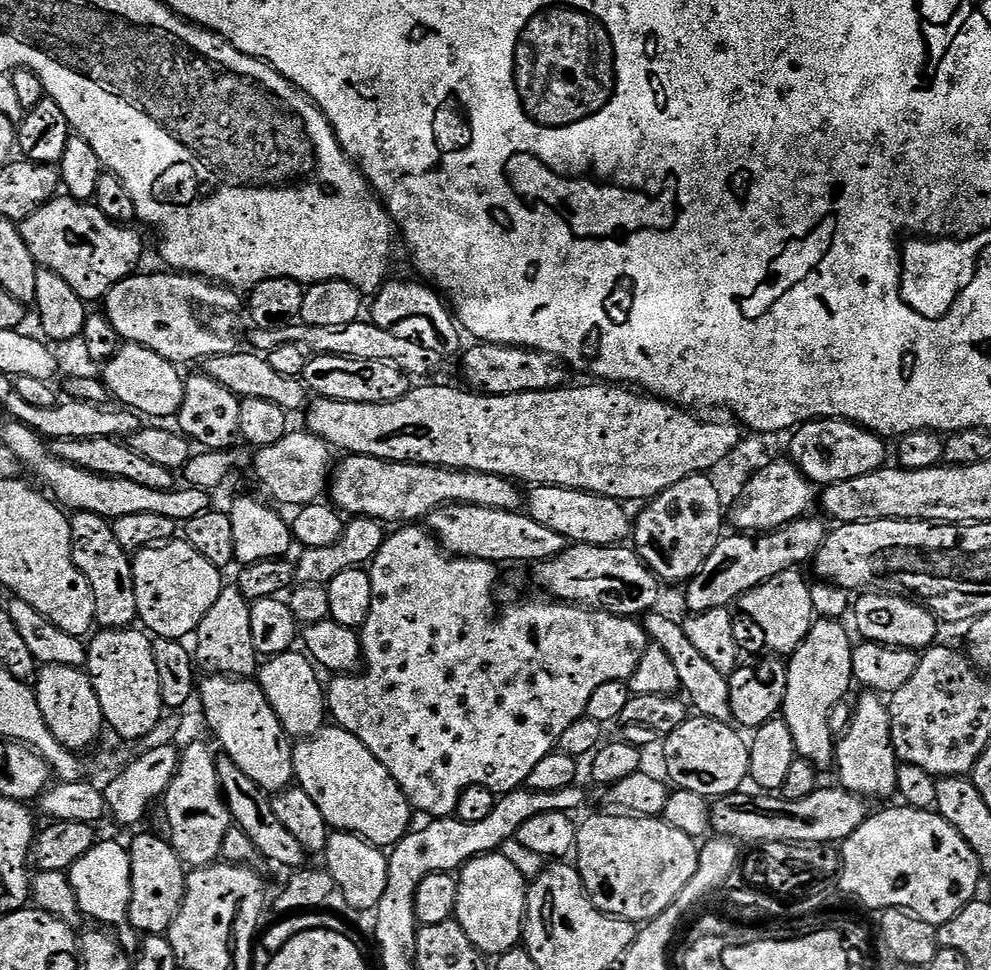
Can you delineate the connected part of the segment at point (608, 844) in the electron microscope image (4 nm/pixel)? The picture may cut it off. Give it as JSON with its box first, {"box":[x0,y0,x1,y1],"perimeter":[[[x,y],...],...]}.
{"box":[574,815,700,922],"perimeter":[[[616,815],[620,816],[592,816],[577,827],[574,867],[579,870],[584,889],[599,912],[616,916],[619,920],[647,922],[662,914],[662,910],[666,910],[666,906],[670,906],[670,902],[682,894],[682,886],[694,878],[700,850],[693,837],[682,834],[682,830],[670,826],[663,818]]]}

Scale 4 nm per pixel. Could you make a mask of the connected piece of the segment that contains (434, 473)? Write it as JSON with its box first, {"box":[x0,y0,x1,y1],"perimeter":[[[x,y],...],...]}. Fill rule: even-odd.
{"box":[330,454,526,526],"perimeter":[[[351,454],[343,459],[341,464],[339,461],[335,465],[330,477],[330,500],[349,517],[369,516],[388,526],[408,526],[423,521],[444,505],[469,504],[519,512],[526,504],[525,493],[520,493],[521,485],[498,474],[465,472],[458,468],[439,468],[437,464],[407,464]]]}

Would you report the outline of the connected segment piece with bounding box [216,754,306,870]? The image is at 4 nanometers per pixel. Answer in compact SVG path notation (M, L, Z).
M220 754L216 758L216 769L220 779L220 790L224 793L224 803L228 806L228 813L232 815L232 822L235 827L241 828L246 836L250 838L257 852L264 860L273 860L276 864L281 864L287 870L299 870L305 867L306 853L304 847L298 843L298 838L278 822L278 814L274 814L271 799L266 795L263 788L260 788L234 762L230 757Z

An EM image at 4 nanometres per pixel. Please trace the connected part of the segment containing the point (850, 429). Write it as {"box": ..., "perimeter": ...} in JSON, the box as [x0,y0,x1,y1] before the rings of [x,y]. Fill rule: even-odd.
{"box":[787,418,888,486],"perimeter":[[[817,418],[801,424],[799,428],[791,433],[792,441],[788,444],[787,459],[791,460],[794,466],[813,484],[817,486],[827,486],[835,484],[838,480],[849,480],[858,478],[862,474],[876,472],[885,467],[888,452],[884,449],[885,441],[868,428],[863,428],[861,424],[855,424],[853,420],[825,420]]]}

